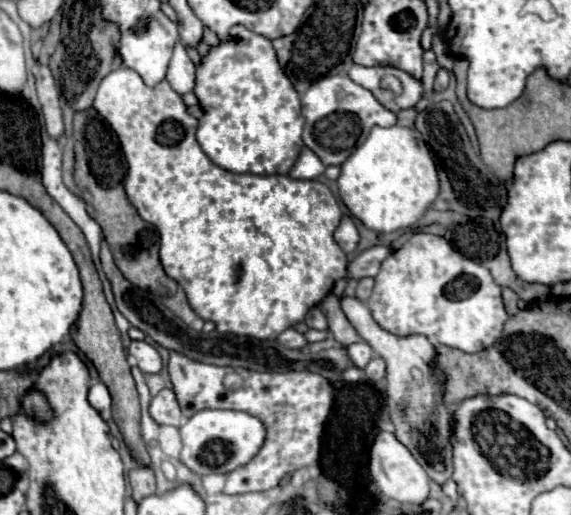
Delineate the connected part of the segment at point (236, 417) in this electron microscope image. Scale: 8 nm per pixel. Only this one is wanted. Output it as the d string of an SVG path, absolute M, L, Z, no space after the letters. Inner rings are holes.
M204 409L190 417L186 425L180 427L182 451L180 461L198 475L210 473L230 473L236 467L248 463L264 443L262 423L244 411L224 411L224 409Z

